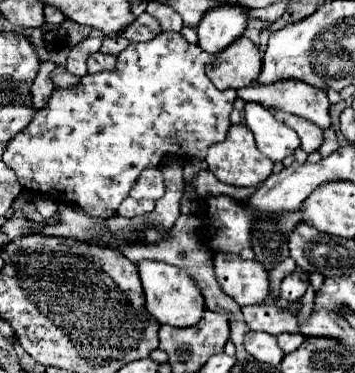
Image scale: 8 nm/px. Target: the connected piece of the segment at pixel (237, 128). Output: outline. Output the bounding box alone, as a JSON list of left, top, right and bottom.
[205,123,273,187]

